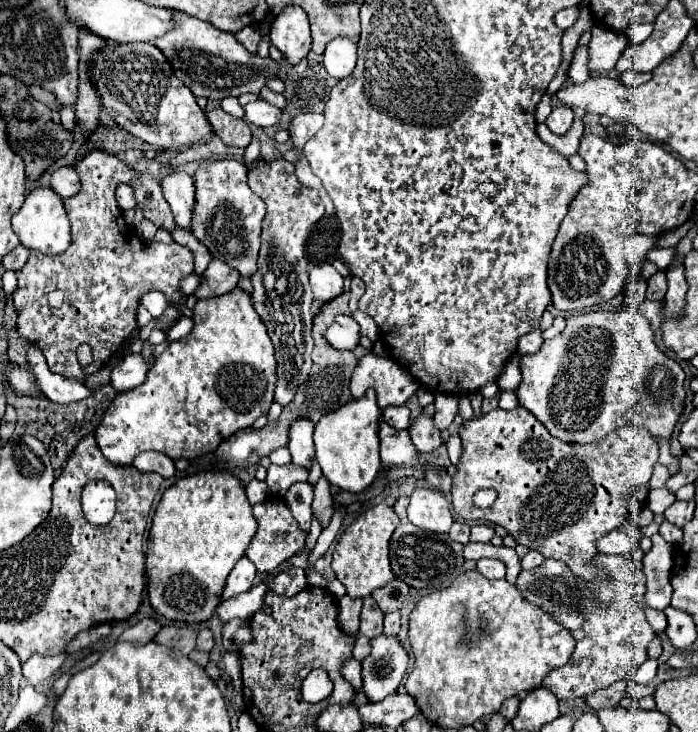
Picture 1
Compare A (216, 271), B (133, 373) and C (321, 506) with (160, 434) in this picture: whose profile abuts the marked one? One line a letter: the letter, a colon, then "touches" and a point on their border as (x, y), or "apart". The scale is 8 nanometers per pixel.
A: touches (218, 296)
B: touches (139, 384)
C: apart

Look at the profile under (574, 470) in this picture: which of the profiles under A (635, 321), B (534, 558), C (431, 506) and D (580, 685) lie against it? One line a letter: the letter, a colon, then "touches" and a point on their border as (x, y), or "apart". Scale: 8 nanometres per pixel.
A: touches (589, 444)
B: touches (539, 552)
C: touches (450, 506)
D: touches (578, 579)

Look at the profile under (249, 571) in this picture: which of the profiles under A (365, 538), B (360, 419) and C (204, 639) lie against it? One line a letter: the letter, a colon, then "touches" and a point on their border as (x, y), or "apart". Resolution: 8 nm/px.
A: apart
B: apart
C: apart

